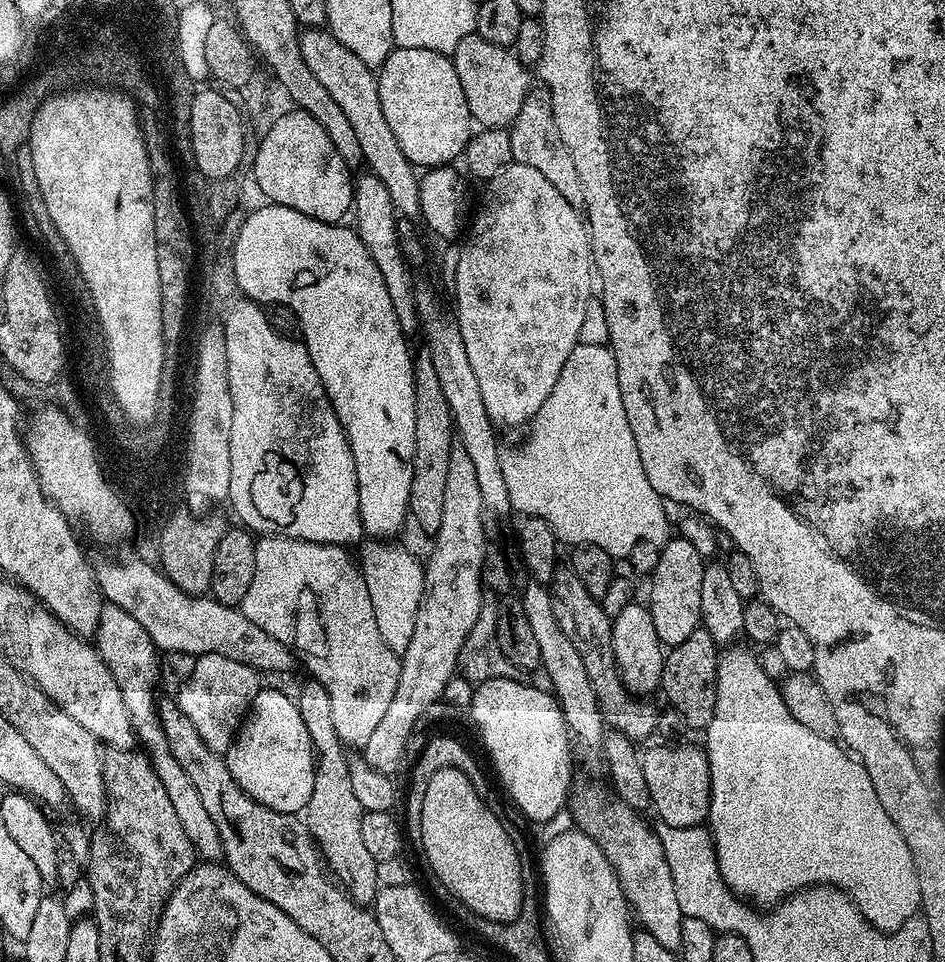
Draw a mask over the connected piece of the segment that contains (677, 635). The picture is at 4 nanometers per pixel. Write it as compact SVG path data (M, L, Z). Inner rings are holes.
M672 538L659 549L656 569L652 572L652 602L650 609L657 638L664 646L686 642L696 628L701 627L700 610L702 578L706 560L690 542Z

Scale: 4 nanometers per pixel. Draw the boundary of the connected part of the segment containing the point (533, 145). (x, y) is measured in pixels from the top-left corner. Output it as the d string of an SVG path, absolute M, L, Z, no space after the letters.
M540 86L533 87L524 97L516 119L512 121L509 131L512 160L518 164L534 166L538 174L543 174L550 186L570 202L577 210L584 207L584 195L578 174L574 170L574 158L570 158L570 150L566 150L566 142L562 142L562 134L558 134L558 126L554 126L552 113L552 97Z

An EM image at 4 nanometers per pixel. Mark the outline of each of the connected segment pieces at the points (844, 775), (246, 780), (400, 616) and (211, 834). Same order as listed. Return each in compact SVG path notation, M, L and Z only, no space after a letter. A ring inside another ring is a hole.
M738 646L729 647L719 653L716 666L714 718L710 718L706 729L708 737L702 741L702 747L708 754L708 765L710 766L710 806L706 827L711 832L721 878L724 879L726 886L734 896L760 910L775 909L789 896L800 894L804 889L813 888L816 885L839 888L855 902L858 910L873 928L885 934L895 934L904 925L909 910L913 909L920 897L915 858L911 854L910 846L906 844L906 838L902 838L898 826L894 826L890 814L886 814L882 802L878 802L878 790L874 790L874 782L870 782L870 774L866 774L860 761L845 751L843 747L838 746L835 739L823 737L810 730L809 727L802 726L802 723L798 722L787 709L777 681L766 678L766 670L762 670L757 653L736 647ZM868 880L876 880L876 884L884 884L884 888L888 888L888 880L892 880L892 884L904 884L904 896L908 896L908 900L876 900L876 896L872 896L872 888L868 888Z
M261 687L246 719L232 737L226 759L234 782L262 806L275 812L300 814L305 811L314 791L317 754L292 696L276 688Z
M372 538L360 548L358 563L364 575L366 590L370 590L370 602L374 606L374 622L382 642L390 650L403 654L410 646L410 637L414 634L414 622L418 618L420 603L424 597L424 564L412 552L407 552L400 542L385 542Z
M105 603L97 628L100 635L94 640L94 647L106 662L110 674L114 674L114 682L118 682L118 690L122 690L122 702L126 702L126 714L130 714L130 722L136 731L136 737L143 751L150 759L150 767L158 774L162 786L166 786L166 795L178 814L178 822L182 822L182 830L186 830L186 838L194 846L197 857L204 862L220 862L224 859L222 838L218 838L218 826L202 807L202 797L190 778L178 766L178 758L170 754L170 742L166 742L166 734L162 730L162 722L158 711L158 649L155 642L142 630L142 626L126 610Z

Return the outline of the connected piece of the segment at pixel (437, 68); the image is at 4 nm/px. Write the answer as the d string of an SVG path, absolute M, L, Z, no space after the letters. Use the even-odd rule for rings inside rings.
M394 47L384 64L378 68L376 85L378 98L382 102L382 114L386 114L386 122L390 122L390 130L394 130L398 146L402 146L402 154L406 154L413 166L427 170L451 165L456 162L452 160L459 161L463 157L464 149L474 133L474 121L462 90L462 82L458 78L458 70L445 53Z

